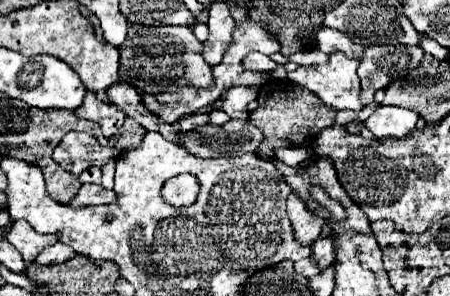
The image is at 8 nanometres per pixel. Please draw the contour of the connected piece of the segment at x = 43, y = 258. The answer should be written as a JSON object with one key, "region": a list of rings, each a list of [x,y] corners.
{"region":[[[55,243],[51,247],[47,247],[39,257],[37,257],[37,263],[39,265],[59,265],[59,263],[65,263],[69,259],[73,259],[77,253],[73,251],[73,247],[65,245],[65,243]]]}

